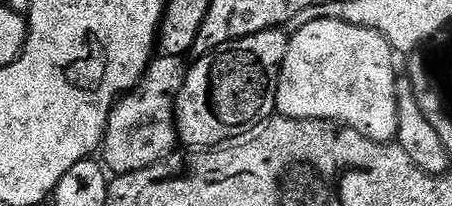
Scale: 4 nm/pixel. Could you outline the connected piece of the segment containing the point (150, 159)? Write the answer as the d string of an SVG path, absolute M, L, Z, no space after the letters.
M156 56L141 81L129 93L118 98L109 113L105 140L102 142L101 156L104 166L116 176L139 171L164 161L170 156L176 145L177 128L174 119L174 107L179 91L185 82L186 60L177 56Z

